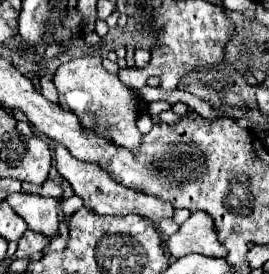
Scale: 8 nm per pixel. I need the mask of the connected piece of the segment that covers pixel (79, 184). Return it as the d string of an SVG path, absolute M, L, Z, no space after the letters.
M55 144L55 166L57 172L71 182L75 194L85 202L87 208L91 208L97 214L111 214L111 216L127 216L127 214L137 214L143 218L153 220L155 224L159 224L163 218L173 218L175 208L159 198L147 196L143 192L135 192L133 188L125 188L123 184L115 182L103 168L99 168L97 164L89 164L89 162L81 162L77 158L73 158L69 154L67 148L61 148L61 144Z

